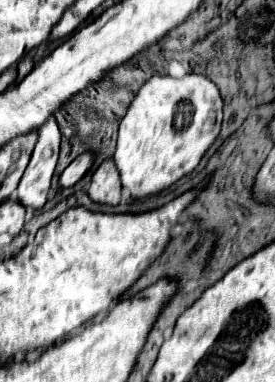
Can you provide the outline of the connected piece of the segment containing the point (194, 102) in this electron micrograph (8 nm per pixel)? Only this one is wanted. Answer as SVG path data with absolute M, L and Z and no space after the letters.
M188 73L182 79L154 75L140 87L128 113L120 121L118 147L114 153L122 185L130 189L132 197L140 199L158 193L200 163L220 133L222 105L224 101L218 87L198 73Z

